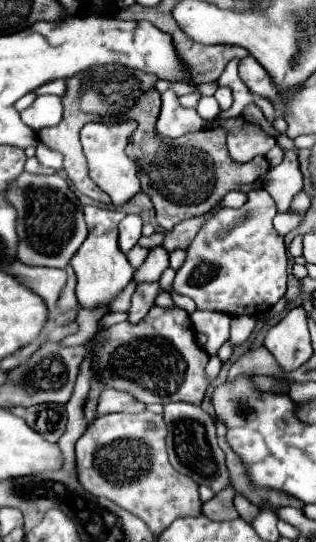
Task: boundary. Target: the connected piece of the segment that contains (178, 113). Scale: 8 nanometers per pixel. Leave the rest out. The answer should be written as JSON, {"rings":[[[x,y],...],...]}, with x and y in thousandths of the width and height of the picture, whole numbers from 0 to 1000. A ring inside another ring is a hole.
{"rings":[[[532,164],[513,172],[513,205],[494,227],[506,253],[570,253],[611,242],[671,234],[671,223],[642,221],[617,199],[582,199],[563,190],[563,175]]]}

